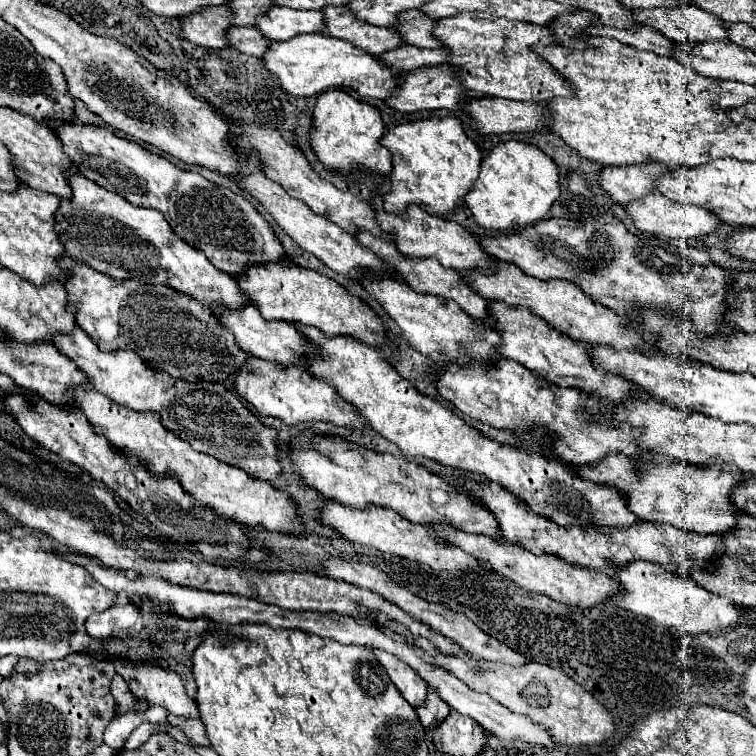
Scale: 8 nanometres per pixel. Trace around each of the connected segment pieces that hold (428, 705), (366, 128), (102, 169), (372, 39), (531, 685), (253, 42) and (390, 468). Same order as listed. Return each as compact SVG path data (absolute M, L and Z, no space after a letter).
M428 687L428 697L426 697L424 705L416 707L418 719L420 719L420 723L422 723L426 729L430 729L432 725L440 723L450 711L452 711L452 707L450 707L446 701L442 701L432 687Z
M328 89L318 97L314 107L314 121L310 127L310 145L318 161L328 171L338 175L354 175L356 171L364 173L366 169L372 173L388 175L392 167L390 153L380 145L382 133L384 125L376 107L358 101L340 89Z
M46 121L46 125L56 131L64 143L64 153L74 161L84 177L106 191L122 195L136 207L162 211L172 231L188 245L200 249L214 267L240 277L250 265L266 265L286 257L272 225L242 195L210 183L200 173L182 171L136 141L116 137L110 129L62 121Z
M346 5L326 7L322 11L322 15L326 19L322 33L336 37L336 39L344 39L344 41L356 45L358 49L362 49L366 53L380 55L380 53L390 51L394 47L406 45L400 39L400 35L394 33L394 29L362 23L350 13L350 9Z
M396 625L396 627L392 627L392 631L402 635L404 639L414 643L422 651L426 651L438 667L442 667L442 669L454 673L456 677L460 677L474 691L488 693L498 703L506 705L510 711L516 711L520 715L526 715L526 717L534 719L536 723L546 725L550 729L552 737L558 743L586 745L586 747L602 745L616 731L614 715L606 707L602 707L582 685L574 683L574 679L570 679L566 673L562 673L558 669L552 669L552 667L546 667L546 665L540 665L540 663L530 663L530 665L524 665L524 667L510 667L510 665L494 663L494 661L482 661L480 669L474 669L470 663L466 663L462 659L442 655L438 649L432 647L430 641L426 641L422 637L414 639L406 631L406 627L402 629L400 625Z
M230 27L228 29L228 47L236 49L244 55L260 57L268 45L270 45L270 39L266 39L254 27Z
M300 433L292 441L290 461L296 473L324 497L342 505L366 509L380 505L396 511L400 517L422 525L450 525L466 533L488 535L506 543L500 533L498 521L482 503L476 503L464 491L446 483L442 477L430 473L426 467L390 453L374 453L360 445L342 439L328 439L314 433Z

